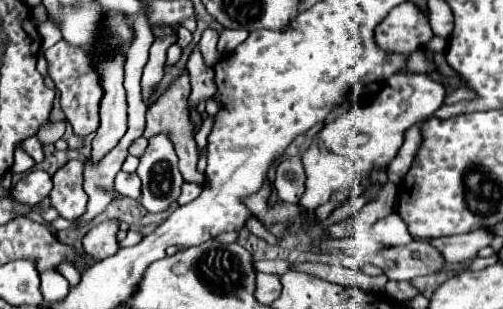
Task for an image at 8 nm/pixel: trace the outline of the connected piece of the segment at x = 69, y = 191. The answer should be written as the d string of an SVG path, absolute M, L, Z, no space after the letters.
M70 160L52 176L54 190L50 194L52 208L66 220L76 220L84 214L88 196L83 188L84 161Z

